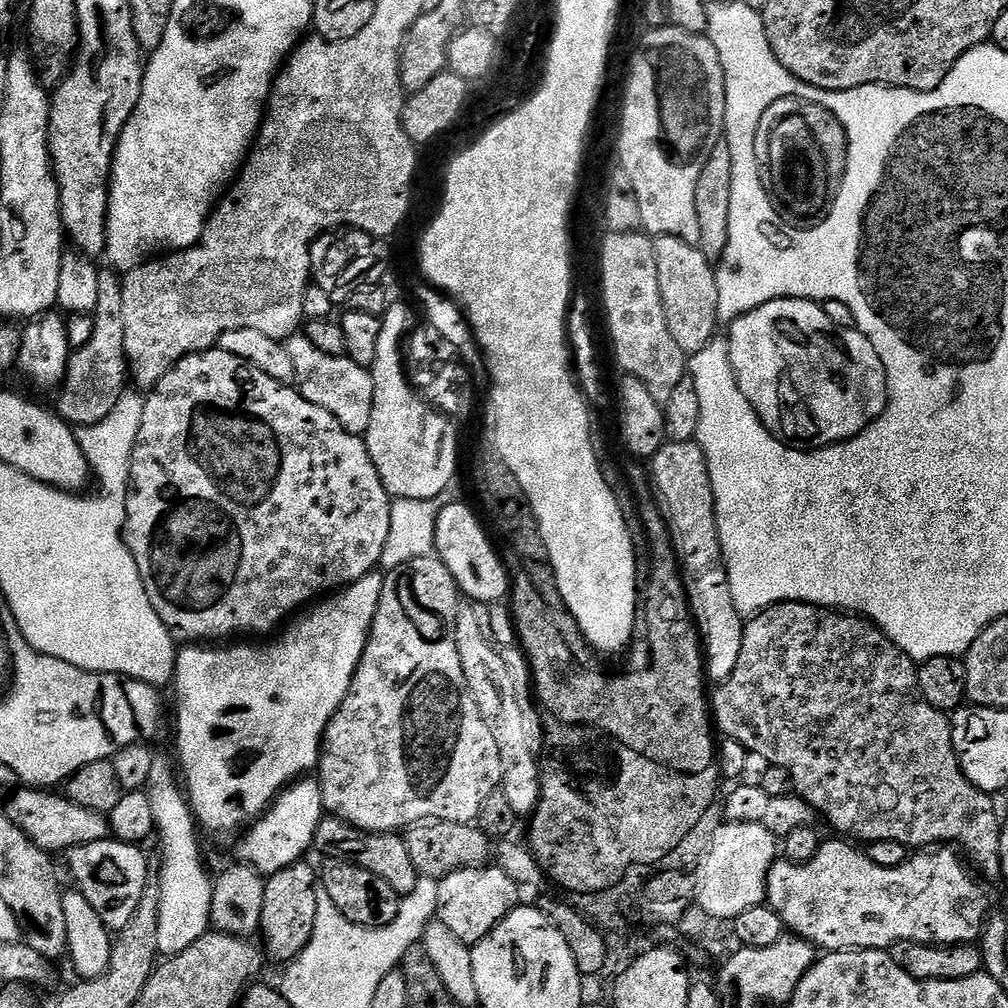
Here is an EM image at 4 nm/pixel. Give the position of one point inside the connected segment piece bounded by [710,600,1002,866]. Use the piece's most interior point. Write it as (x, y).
(829, 697)

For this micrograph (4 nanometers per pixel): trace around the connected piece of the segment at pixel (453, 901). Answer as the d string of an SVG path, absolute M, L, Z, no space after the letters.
M477 866L451 872L440 879L436 919L442 922L464 944L474 946L482 942L521 903L521 885L515 884L500 868Z

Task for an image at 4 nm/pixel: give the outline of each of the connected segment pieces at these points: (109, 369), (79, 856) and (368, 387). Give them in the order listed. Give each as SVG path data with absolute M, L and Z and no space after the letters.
M104 270L100 273L98 306L94 315L94 334L87 346L73 351L64 383L58 389L60 401L54 405L55 411L76 428L89 428L92 424L102 422L102 418L106 418L106 414L118 406L126 391L124 383L130 380L126 322L122 322L122 280L115 271Z
M109 838L102 842L83 844L67 853L66 860L72 867L75 887L83 894L88 903L98 912L98 917L109 930L119 930L130 922L144 888L148 885L150 869L148 860L134 844L123 844L121 840Z
M303 334L289 336L286 347L290 354L290 362L294 364L294 384L302 398L306 398L306 402L314 402L314 406L322 406L322 410L330 410L330 414L334 414L334 418L338 418L338 422L350 434L364 436L370 426L370 414L374 410L374 378L371 371L365 365L349 360L347 355L322 354L322 350L318 350L318 346L314 346L314 342L310 342Z

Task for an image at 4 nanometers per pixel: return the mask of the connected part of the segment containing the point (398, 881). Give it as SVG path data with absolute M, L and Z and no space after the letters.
M325 815L324 819L318 822L318 830L314 834L314 848L315 851L321 852L321 857L348 860L351 864L370 870L370 874L382 878L382 882L386 882L390 890L394 890L401 898L409 896L421 878L414 861L410 859L410 850L406 850L404 837L400 834L363 832L361 828L350 826L344 820Z

